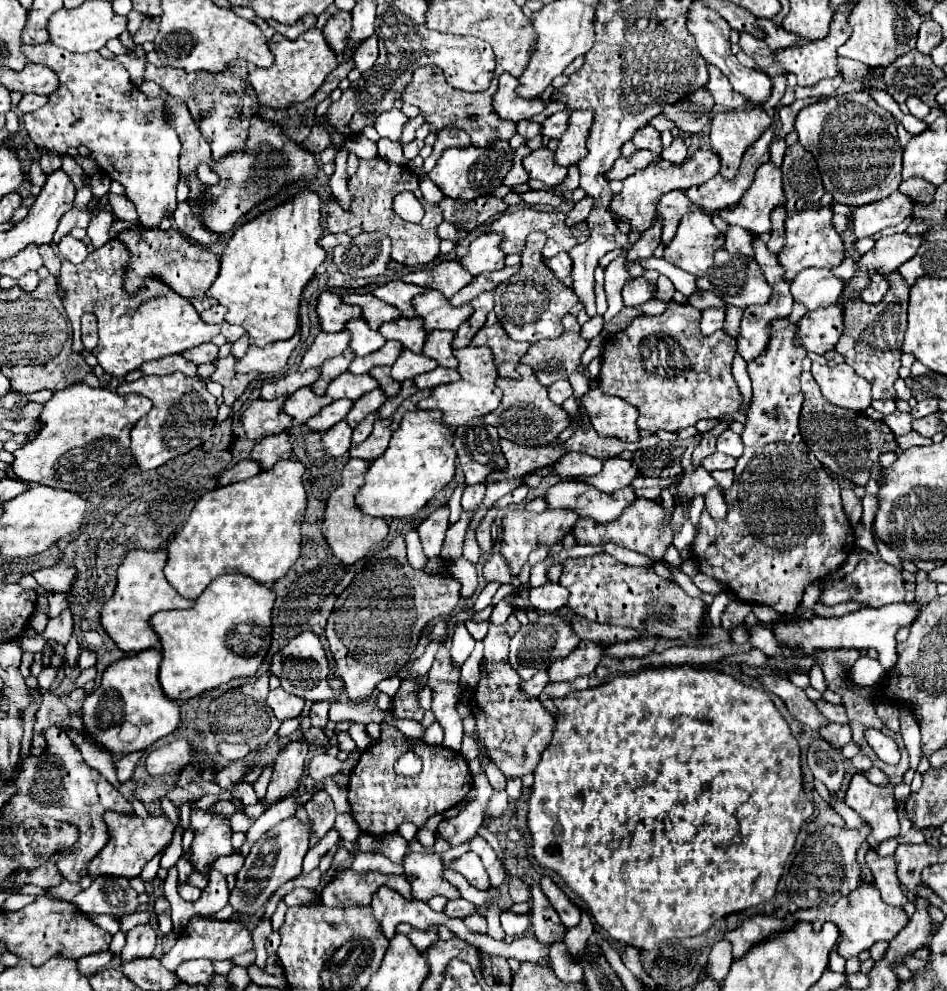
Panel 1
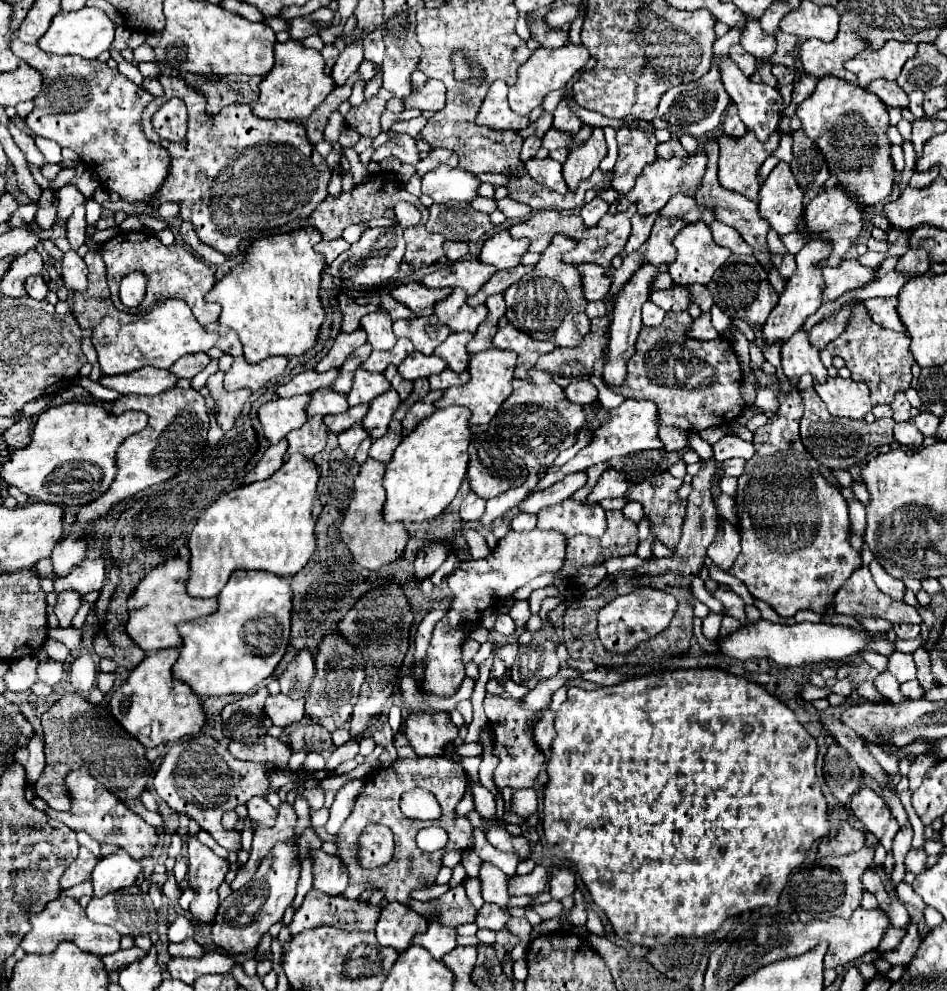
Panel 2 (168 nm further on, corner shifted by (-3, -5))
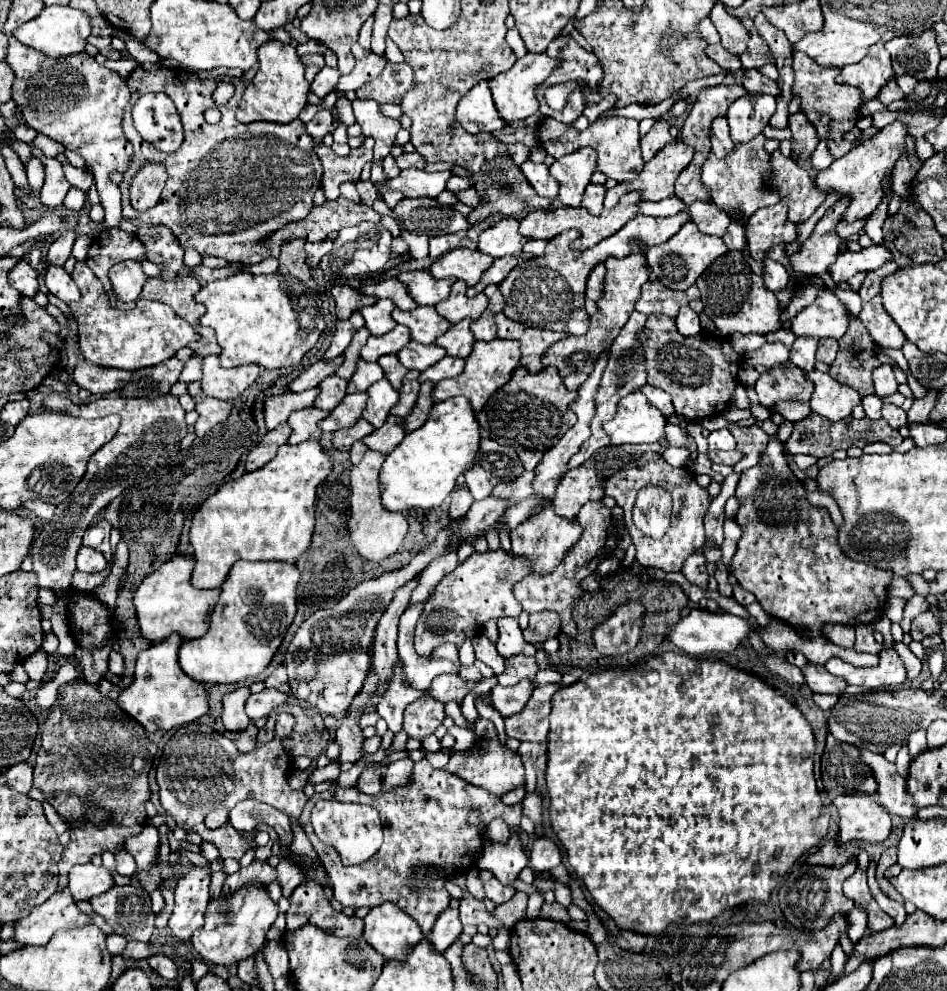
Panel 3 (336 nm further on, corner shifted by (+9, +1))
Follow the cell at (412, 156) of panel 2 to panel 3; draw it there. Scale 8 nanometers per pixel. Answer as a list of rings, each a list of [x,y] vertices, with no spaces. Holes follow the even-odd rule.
[[[366,137],[362,145],[356,151],[350,151],[350,155],[340,157],[334,155],[334,151],[330,147],[326,147],[322,141],[314,141],[314,151],[318,153],[322,167],[324,167],[324,177],[322,177],[322,189],[324,189],[324,197],[326,199],[336,199],[340,197],[340,185],[344,181],[358,181],[362,169],[366,163],[370,163],[374,159],[372,147],[374,147],[374,139]]]

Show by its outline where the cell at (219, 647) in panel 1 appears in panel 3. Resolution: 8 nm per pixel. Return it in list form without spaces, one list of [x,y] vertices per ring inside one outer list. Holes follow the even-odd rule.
[[[236,561],[230,569],[226,583],[220,587],[222,595],[218,605],[212,613],[212,625],[208,633],[200,639],[184,641],[180,647],[180,667],[192,679],[204,685],[218,685],[218,683],[238,683],[244,679],[258,677],[268,663],[272,661],[274,653],[278,651],[290,623],[296,615],[296,587],[300,581],[300,571],[294,563],[286,561]]]

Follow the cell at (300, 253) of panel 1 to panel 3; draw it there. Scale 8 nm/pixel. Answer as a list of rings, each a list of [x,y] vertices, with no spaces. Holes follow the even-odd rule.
[[[294,239],[282,247],[280,267],[274,275],[252,275],[252,273],[236,273],[232,277],[206,283],[196,295],[196,303],[206,307],[206,313],[200,317],[200,325],[212,327],[218,339],[220,351],[220,365],[222,367],[236,367],[256,363],[264,369],[280,369],[280,367],[294,367],[302,361],[302,357],[316,345],[320,333],[324,331],[324,317],[322,317],[322,301],[318,299],[318,287],[310,275],[310,267],[306,265],[306,251],[304,239]]]

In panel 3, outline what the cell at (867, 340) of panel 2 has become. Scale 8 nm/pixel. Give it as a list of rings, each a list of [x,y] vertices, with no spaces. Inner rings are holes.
[[[850,319],[846,335],[838,341],[840,351],[834,363],[830,365],[830,375],[860,393],[860,397],[874,393],[872,371],[880,365],[876,359],[876,343],[870,333],[864,329],[860,319]]]

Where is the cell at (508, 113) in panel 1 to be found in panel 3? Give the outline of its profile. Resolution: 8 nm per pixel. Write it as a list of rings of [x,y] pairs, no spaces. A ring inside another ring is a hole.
[[[478,81],[458,103],[456,121],[470,133],[490,133],[506,127],[494,107],[488,81]]]

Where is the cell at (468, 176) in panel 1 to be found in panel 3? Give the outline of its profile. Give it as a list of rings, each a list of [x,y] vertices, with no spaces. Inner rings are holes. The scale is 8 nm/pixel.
[[[406,169],[400,171],[398,177],[388,179],[386,187],[400,191],[404,197],[438,197],[446,189],[446,179],[450,177],[450,171],[440,173],[426,173],[422,169]]]

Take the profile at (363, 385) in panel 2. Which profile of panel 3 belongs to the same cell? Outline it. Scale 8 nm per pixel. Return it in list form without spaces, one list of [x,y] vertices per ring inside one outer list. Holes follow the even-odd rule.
[[[360,359],[356,373],[350,379],[350,383],[348,383],[348,393],[362,393],[372,383],[380,381],[382,377],[384,377],[384,371],[382,371],[382,367],[378,363],[368,363],[368,361]]]

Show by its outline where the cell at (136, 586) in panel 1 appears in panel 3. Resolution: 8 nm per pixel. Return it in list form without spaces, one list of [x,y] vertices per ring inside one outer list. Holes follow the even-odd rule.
[[[174,555],[160,569],[150,573],[134,593],[136,617],[142,629],[142,635],[158,643],[172,633],[180,633],[184,639],[198,639],[208,631],[210,615],[220,597],[220,589],[196,589],[190,583],[194,571],[192,555]]]

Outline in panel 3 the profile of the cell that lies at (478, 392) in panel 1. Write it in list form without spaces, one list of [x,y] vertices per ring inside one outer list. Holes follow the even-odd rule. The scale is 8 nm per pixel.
[[[494,339],[494,341],[476,341],[474,343],[474,351],[470,353],[470,357],[466,359],[466,367],[462,371],[462,375],[454,377],[454,379],[444,379],[438,381],[432,397],[436,401],[444,401],[456,395],[464,395],[472,401],[474,411],[480,411],[484,407],[484,403],[488,401],[488,397],[500,389],[502,385],[506,385],[510,381],[510,375],[516,371],[516,367],[520,365],[520,343],[512,341],[512,339]]]

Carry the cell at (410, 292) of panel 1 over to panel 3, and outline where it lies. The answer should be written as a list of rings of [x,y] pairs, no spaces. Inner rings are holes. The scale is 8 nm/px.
[[[406,271],[398,279],[408,287],[418,305],[438,305],[450,295],[450,287],[456,279],[434,279],[428,271]]]

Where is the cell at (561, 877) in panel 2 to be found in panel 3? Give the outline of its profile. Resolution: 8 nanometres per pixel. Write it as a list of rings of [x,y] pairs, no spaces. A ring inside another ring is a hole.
[[[538,837],[532,845],[532,851],[530,851],[530,867],[536,871],[536,873],[544,873],[544,871],[550,871],[554,865],[558,865],[562,861],[560,857],[560,849],[558,845],[548,839],[548,837]]]

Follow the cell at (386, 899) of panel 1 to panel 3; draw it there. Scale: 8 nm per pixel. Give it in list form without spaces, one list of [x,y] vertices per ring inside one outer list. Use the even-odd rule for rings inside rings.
[[[382,903],[364,917],[364,939],[382,957],[402,963],[422,939],[422,931],[394,903]]]

